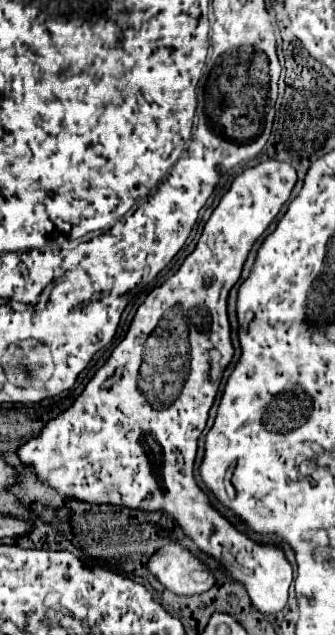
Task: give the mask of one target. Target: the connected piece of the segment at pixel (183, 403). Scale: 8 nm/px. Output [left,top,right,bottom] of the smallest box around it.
[17,160,295,616]

